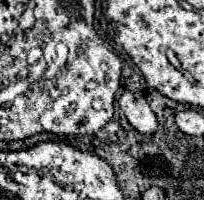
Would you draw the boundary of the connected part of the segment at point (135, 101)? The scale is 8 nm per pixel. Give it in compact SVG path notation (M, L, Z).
M124 92L118 100L120 110L128 118L128 122L140 132L140 134L154 134L158 128L156 114L148 106L142 92Z

